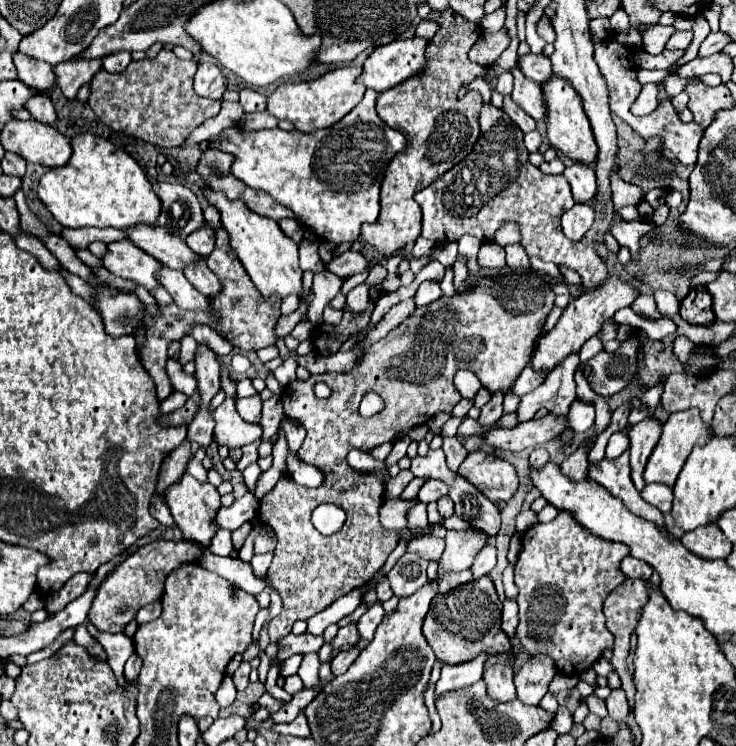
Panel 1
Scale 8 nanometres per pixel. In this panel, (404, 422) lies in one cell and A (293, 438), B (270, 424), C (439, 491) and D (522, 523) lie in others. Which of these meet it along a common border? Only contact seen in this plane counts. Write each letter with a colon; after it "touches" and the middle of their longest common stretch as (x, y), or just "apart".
A: touches (301, 426)
B: touches (282, 407)
C: apart
D: apart

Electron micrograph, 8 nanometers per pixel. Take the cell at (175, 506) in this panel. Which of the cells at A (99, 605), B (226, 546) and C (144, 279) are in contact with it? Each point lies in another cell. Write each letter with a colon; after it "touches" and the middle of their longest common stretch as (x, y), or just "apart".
A: touches (194, 541)
B: touches (212, 538)
C: apart

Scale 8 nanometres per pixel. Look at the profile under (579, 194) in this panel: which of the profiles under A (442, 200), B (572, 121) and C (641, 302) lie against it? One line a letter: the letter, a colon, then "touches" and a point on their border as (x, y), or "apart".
A: touches (569, 186)
B: touches (583, 162)
C: apart

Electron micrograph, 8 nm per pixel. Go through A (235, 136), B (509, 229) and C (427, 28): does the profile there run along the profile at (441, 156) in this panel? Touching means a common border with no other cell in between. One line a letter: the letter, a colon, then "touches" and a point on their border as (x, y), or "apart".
A: touches (387, 165)
B: apart
C: touches (437, 31)

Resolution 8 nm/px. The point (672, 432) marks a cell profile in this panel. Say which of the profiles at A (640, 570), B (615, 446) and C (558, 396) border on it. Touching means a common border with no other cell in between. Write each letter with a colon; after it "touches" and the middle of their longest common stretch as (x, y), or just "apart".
A: apart
B: apart
C: apart

